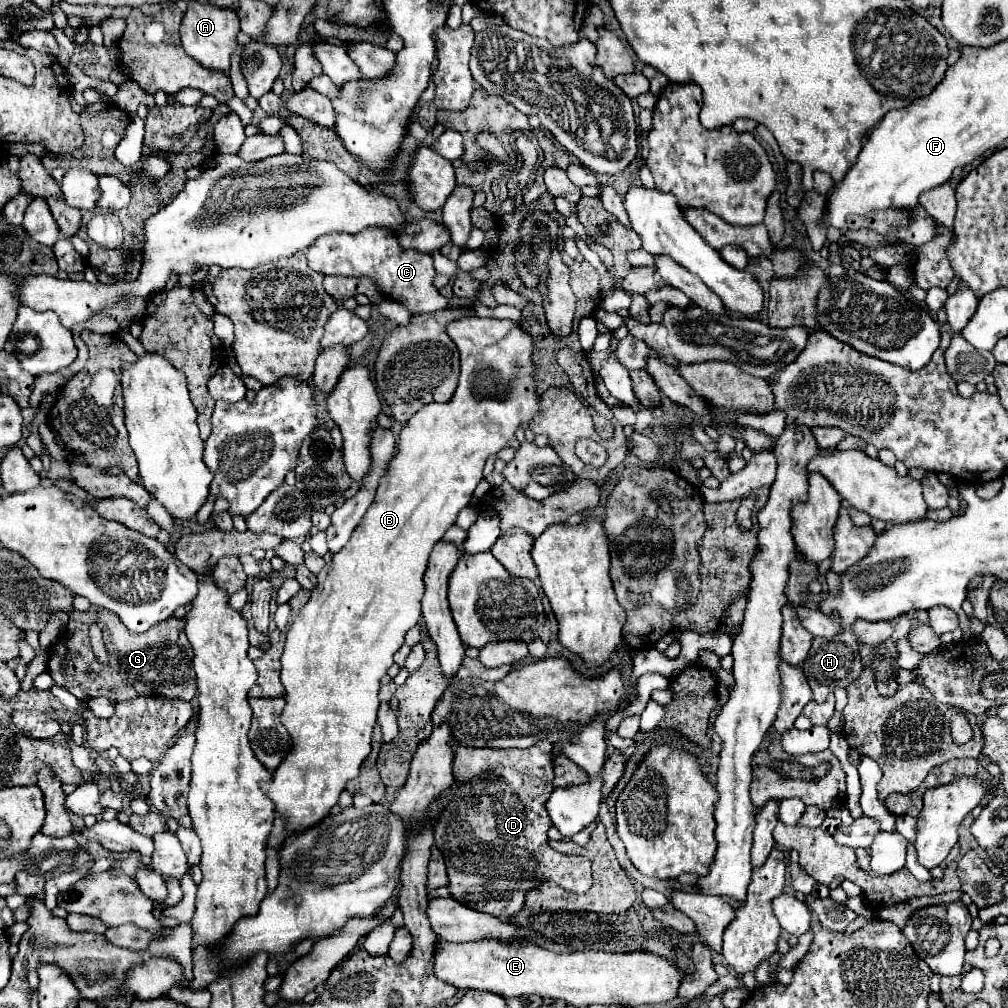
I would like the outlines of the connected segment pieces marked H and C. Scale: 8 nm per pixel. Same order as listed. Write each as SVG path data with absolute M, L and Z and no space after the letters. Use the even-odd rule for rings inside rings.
M850 628L840 632L840 638L836 640L820 640L814 638L812 648L808 652L808 658L802 664L802 670L808 678L808 684L814 692L814 700L816 702L824 702L828 698L828 694L832 694L838 688L846 688L852 680L856 680L862 672L862 658L860 658L860 650L858 650L858 642L852 636Z
M368 230L360 232L360 236L348 236L344 232L338 232L336 236L322 236L320 240L316 240L316 244L312 244L312 248L308 248L306 256L310 268L320 274L372 276L374 280L378 280L386 296L402 302L414 314L436 312L448 306L448 298L432 286L436 275L432 257L421 252L402 250L398 244L398 236L392 230Z

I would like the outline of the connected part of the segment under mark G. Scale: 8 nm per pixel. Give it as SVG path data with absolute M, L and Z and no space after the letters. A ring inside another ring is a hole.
M90 608L88 612L72 612L64 636L50 650L48 670L54 682L74 694L78 700L104 696L112 702L124 702L140 694L192 700L196 696L196 676L192 668L192 646L184 632L184 620L168 618L148 632L136 634L126 630L114 612L106 608ZM92 622L102 626L104 644L110 654L110 666L102 666L90 648L88 628Z

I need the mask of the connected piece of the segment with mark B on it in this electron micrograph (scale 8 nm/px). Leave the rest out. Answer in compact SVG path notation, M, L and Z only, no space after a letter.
M466 316L466 318L454 320L454 322L448 324L446 332L448 332L448 336L452 338L452 342L456 344L456 348L460 352L460 380L458 380L458 388L456 388L452 400L446 402L446 404L432 402L432 404L422 406L402 426L402 430L398 434L398 440L396 440L396 454L390 460L386 474L380 478L374 502L370 504L370 508L364 514L362 522L352 532L352 538L348 540L348 544L338 554L334 554L332 566L324 566L324 570L318 574L318 586L312 590L310 600L302 606L300 614L294 618L294 622L292 622L292 626L290 626L290 630L286 634L286 644L284 644L284 652L282 652L282 684L286 688L286 706L284 706L284 712L282 712L282 724L284 724L284 728L292 736L292 752L284 758L280 768L274 770L272 782L264 784L264 792L274 800L276 812L282 814L288 820L292 832L298 832L302 828L310 828L310 824L316 824L324 816L328 816L330 808L338 802L338 796L344 790L346 782L350 778L358 776L360 764L370 754L372 728L376 724L376 712L378 712L378 704L380 704L380 700L378 700L380 678L394 664L392 656L404 644L406 632L420 622L420 600L422 600L422 594L424 594L422 576L424 576L424 572L428 568L428 556L430 556L434 544L456 522L458 512L470 504L472 492L478 486L478 482L482 480L482 468L484 468L486 460L490 456L496 456L502 448L508 448L510 440L516 434L516 430L518 428L528 428L530 420L534 420L536 416L542 414L542 410L540 410L540 392L536 390L536 382L534 382L534 372L536 372L536 364L532 360L534 358L534 342L532 342L532 336L528 336L528 332L522 332L522 328L516 322L512 322L512 320L480 318L480 316L472 316L472 318Z

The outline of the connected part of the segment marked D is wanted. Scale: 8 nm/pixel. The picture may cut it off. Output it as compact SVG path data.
M538 742L532 748L454 748L454 780L468 780L476 788L478 808L468 808L466 804L450 804L442 812L442 820L434 828L434 842L444 854L448 868L448 890L454 900L466 904L472 910L492 914L496 918L510 918L518 914L524 906L524 896L540 882L556 882L568 892L584 894L592 886L590 860L586 856L568 856L552 850L548 846L548 828L552 820L544 808L550 792L554 790L552 780L552 744Z

